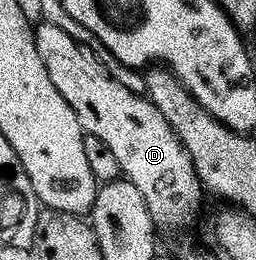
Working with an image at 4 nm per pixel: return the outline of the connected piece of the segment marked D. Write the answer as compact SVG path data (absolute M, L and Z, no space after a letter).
M46 22L34 25L37 50L41 54L41 62L45 62L45 70L49 70L49 78L53 86L69 102L73 114L77 114L77 122L82 126L84 133L101 138L113 149L119 163L119 171L137 190L141 190L141 198L145 198L145 206L149 206L149 214L153 218L156 229L167 232L179 232L187 228L199 216L199 207L203 204L205 189L195 173L193 162L189 154L183 149L183 143L177 134L165 122L161 110L153 106L153 102L143 94L133 90L125 90L118 78L108 72L105 65L97 62L94 51L88 45L79 43L72 38L61 26L53 26Z

